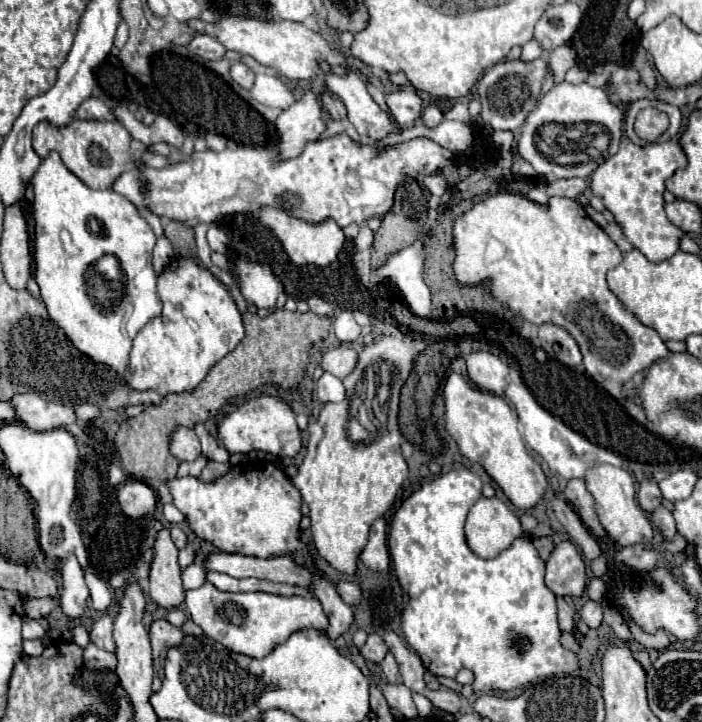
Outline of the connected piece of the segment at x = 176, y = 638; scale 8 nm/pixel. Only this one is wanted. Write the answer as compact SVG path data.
M156 619L150 625L150 641L152 641L152 655L154 655L154 683L152 691L160 689L162 675L164 675L164 657L170 647L182 643L182 631L174 625L170 625L166 619Z

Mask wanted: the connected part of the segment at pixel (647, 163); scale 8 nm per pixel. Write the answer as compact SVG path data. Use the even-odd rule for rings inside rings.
M628 137L622 139L616 155L606 159L590 181L590 191L602 199L604 207L614 215L626 239L640 249L650 261L664 261L678 251L678 239L684 235L672 225L664 213L664 183L676 171L686 167L686 155L678 139L658 141L650 145L634 145Z

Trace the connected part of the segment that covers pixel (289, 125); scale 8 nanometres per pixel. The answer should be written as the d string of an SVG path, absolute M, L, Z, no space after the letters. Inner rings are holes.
M312 91L304 93L294 105L290 105L286 111L280 113L280 117L276 119L276 129L278 129L276 151L278 151L278 159L292 159L292 157L300 155L300 151L304 151L306 143L316 141L320 137L320 133L326 129L320 113L322 113L320 101Z

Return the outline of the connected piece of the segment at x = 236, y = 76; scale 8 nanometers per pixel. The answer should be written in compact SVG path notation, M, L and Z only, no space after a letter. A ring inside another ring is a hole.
M234 63L232 69L230 69L230 73L232 73L232 79L234 79L236 83L240 83L240 87L244 87L244 89L252 89L252 87L254 87L256 73L252 73L246 65Z

